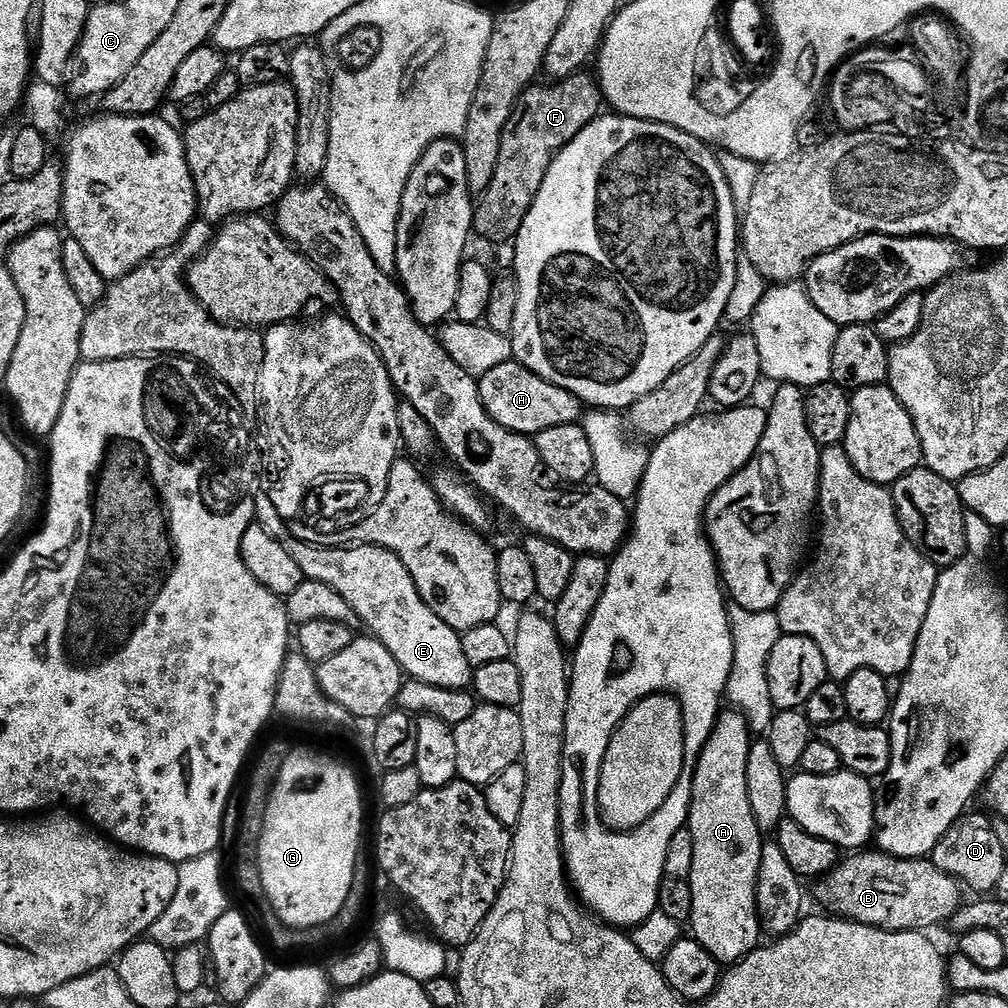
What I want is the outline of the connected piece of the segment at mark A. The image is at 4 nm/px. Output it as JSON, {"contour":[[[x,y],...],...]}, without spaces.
{"contour":[[[724,710],[716,717],[716,724],[712,727],[712,733],[708,735],[701,748],[699,756],[695,757],[694,764],[696,769],[690,772],[692,778],[692,797],[690,798],[690,810],[688,811],[688,822],[686,830],[694,838],[694,866],[690,866],[690,874],[686,877],[690,886],[690,898],[694,898],[694,906],[692,907],[692,918],[690,921],[691,939],[697,940],[699,944],[705,948],[713,958],[722,966],[731,966],[737,964],[744,957],[753,952],[755,948],[761,947],[762,929],[760,926],[760,916],[756,913],[756,883],[758,882],[758,870],[762,862],[762,850],[764,849],[766,840],[762,835],[760,828],[756,825],[754,818],[754,810],[750,810],[750,794],[746,790],[746,762],[750,754],[750,746],[754,743],[754,736],[748,733],[750,729],[749,721],[743,712],[739,710]]]}

